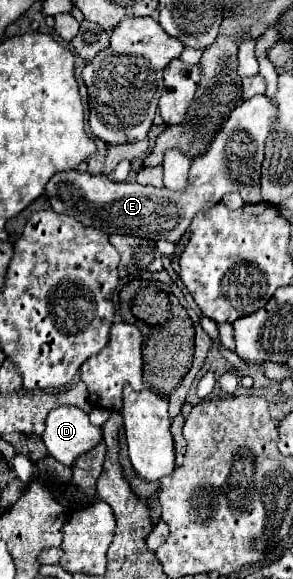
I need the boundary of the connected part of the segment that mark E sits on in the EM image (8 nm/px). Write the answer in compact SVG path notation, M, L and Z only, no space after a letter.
M254 96L238 104L224 128L216 134L208 152L192 162L190 184L184 192L142 186L138 182L112 182L104 174L92 176L72 170L60 172L48 180L48 202L54 212L74 216L86 226L100 228L106 234L134 234L150 240L178 242L188 230L192 216L212 204L218 204L228 192L240 192L248 204L262 202L260 164L264 160L264 142L276 122L276 106L268 96Z

